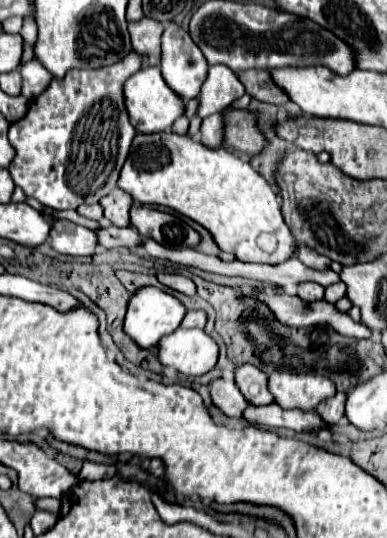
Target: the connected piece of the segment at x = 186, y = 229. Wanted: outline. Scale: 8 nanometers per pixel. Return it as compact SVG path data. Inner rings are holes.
M134 204L130 208L130 222L142 234L150 236L166 248L194 248L200 242L198 232L194 232L186 222L174 214L166 214L154 208Z

